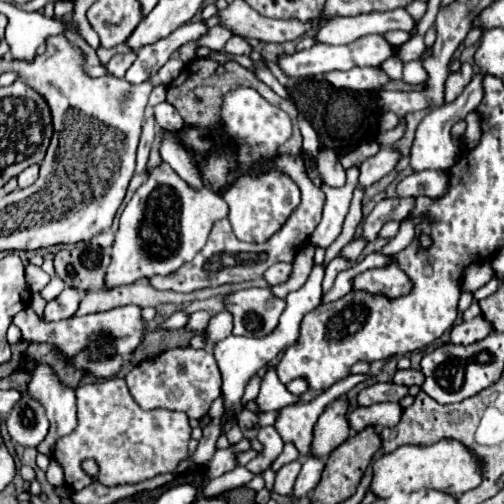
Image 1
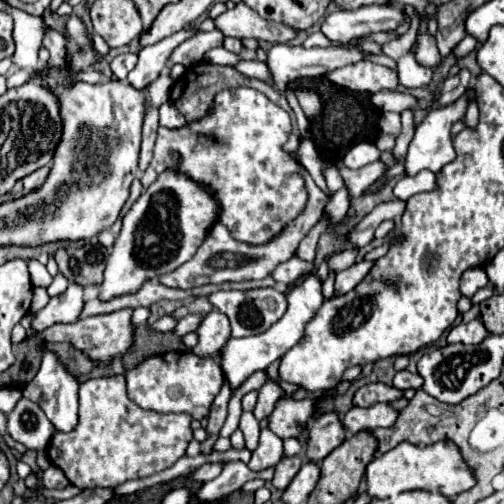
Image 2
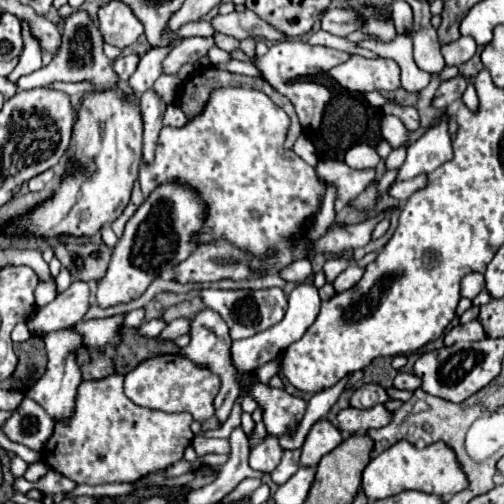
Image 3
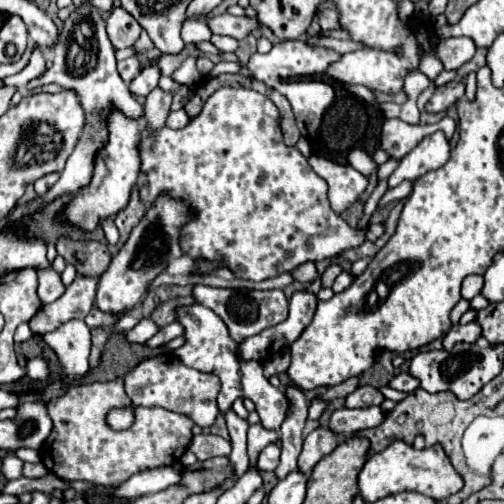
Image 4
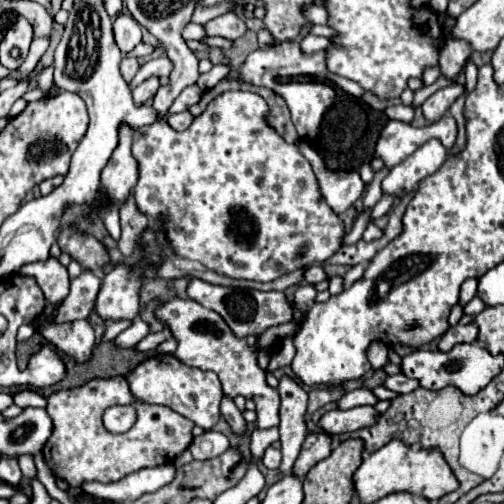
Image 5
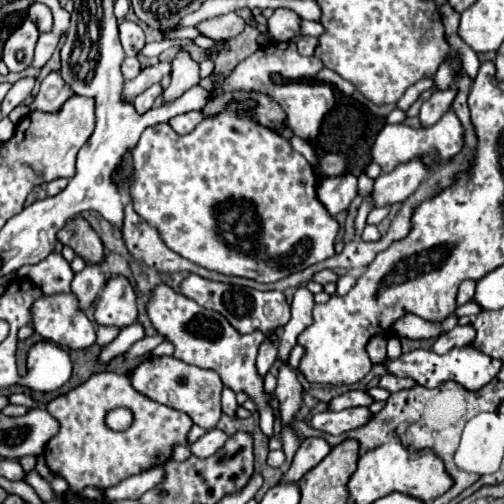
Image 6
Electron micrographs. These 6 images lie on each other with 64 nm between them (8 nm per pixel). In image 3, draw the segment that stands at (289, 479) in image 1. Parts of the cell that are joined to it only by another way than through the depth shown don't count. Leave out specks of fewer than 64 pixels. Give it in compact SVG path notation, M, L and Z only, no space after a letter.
M284 450L282 462L272 472L272 480L276 484L284 484L298 468L300 468L300 450Z

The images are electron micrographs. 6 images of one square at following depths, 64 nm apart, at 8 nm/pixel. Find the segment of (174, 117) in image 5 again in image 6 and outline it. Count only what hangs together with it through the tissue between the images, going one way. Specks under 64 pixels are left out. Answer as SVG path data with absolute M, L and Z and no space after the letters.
M188 112L188 114L182 114L182 116L172 118L168 124L172 126L174 132L178 132L178 134L188 134L188 132L192 132L202 120L206 120L206 114L202 114L202 112Z

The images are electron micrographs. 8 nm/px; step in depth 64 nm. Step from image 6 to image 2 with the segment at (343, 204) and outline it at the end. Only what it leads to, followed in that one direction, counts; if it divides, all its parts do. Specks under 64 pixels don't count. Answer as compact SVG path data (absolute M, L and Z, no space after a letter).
M380 160L364 166L364 168L358 168L358 170L350 170L342 164L336 164L336 170L340 172L342 180L344 180L344 186L348 188L348 194L350 198L358 198L364 190L368 190L378 178L384 176L386 168Z

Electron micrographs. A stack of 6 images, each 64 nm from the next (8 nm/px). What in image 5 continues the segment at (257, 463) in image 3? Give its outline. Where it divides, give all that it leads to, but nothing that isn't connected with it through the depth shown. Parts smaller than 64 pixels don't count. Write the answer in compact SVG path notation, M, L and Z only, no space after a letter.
M272 446L266 448L264 458L262 458L262 462L264 462L266 468L278 468L278 466L280 466L280 460L282 460L280 450L276 450L276 448L272 448Z

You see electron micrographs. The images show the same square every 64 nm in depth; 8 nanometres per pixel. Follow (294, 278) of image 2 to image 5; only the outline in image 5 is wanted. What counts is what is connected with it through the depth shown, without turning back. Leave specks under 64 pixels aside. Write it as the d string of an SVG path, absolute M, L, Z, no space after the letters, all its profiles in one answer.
M314 264L314 266L306 272L306 282L308 282L308 284L318 284L318 282L322 282L322 280L328 280L328 274L324 272L322 266Z

